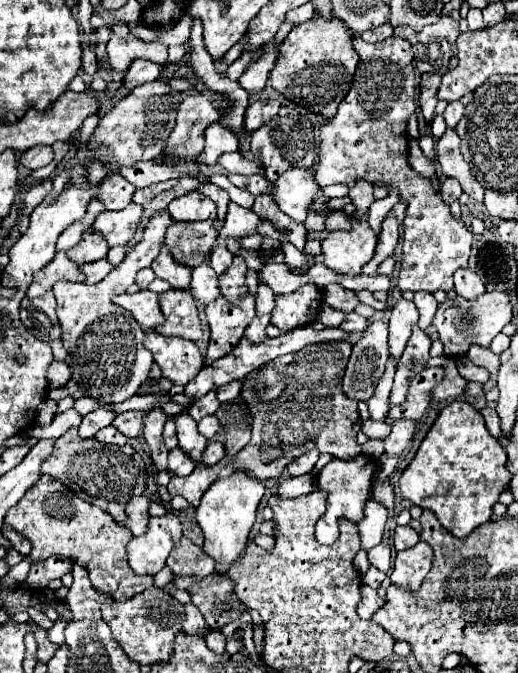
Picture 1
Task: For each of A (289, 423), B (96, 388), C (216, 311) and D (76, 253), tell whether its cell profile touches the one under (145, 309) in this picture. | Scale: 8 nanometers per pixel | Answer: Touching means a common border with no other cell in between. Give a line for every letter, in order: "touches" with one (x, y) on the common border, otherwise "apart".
A: apart
B: touches (127, 310)
C: apart
D: apart

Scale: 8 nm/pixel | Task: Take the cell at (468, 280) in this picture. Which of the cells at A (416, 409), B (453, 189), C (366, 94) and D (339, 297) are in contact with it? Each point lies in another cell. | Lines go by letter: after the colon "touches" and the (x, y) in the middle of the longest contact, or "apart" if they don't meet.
A: apart
B: apart
C: touches (455, 273)
D: apart

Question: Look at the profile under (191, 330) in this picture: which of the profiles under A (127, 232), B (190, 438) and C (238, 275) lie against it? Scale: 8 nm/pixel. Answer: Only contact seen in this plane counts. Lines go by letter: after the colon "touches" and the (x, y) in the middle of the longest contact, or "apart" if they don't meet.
A: apart
B: apart
C: apart

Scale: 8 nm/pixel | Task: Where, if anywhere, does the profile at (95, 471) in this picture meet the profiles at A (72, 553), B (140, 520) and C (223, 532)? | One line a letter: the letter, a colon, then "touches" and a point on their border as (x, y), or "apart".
A: touches (82, 498)
B: touches (128, 501)
C: apart

